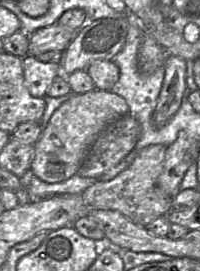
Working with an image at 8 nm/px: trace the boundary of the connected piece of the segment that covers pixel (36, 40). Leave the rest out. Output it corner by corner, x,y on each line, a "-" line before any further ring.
58,22
34,31
29,36
28,56
51,50
63,52
75,37
75,32

